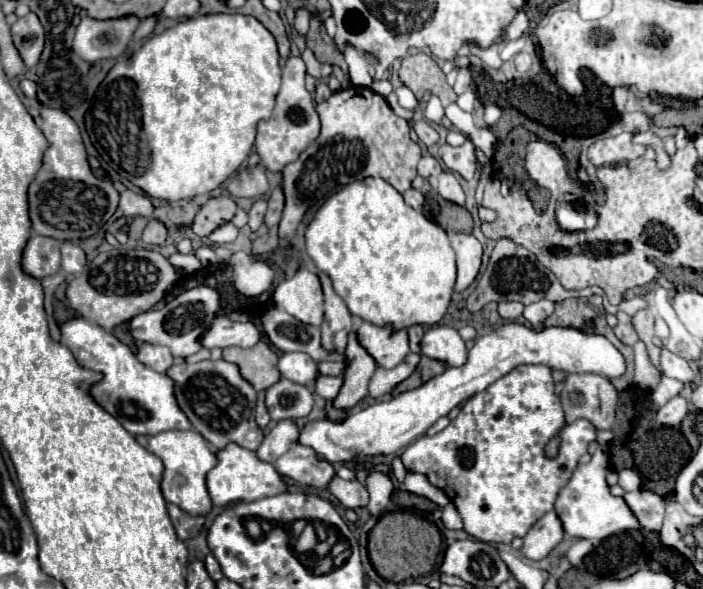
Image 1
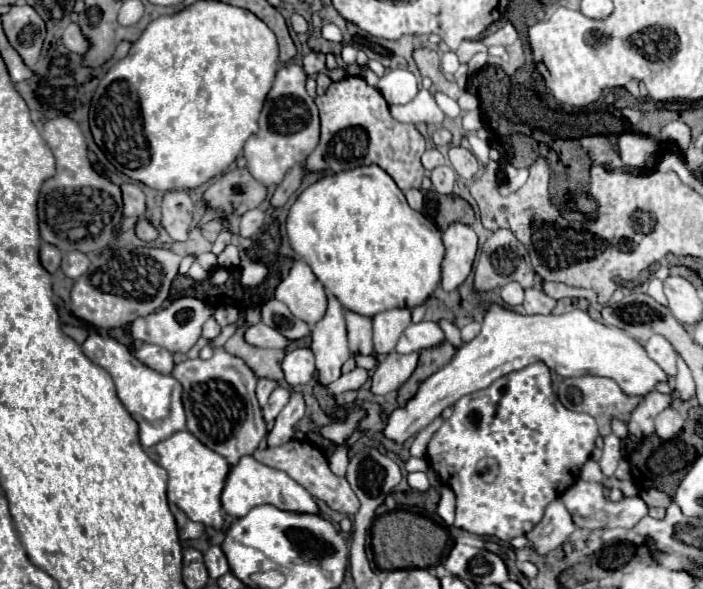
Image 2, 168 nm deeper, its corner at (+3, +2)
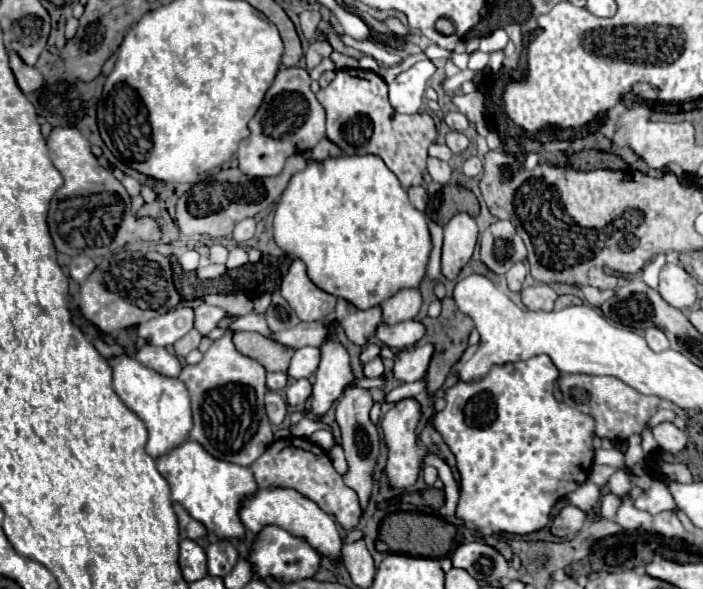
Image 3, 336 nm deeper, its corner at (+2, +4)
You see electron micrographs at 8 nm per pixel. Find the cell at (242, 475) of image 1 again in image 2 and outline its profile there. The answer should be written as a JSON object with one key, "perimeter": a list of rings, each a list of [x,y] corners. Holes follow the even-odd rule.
{"perimeter":[[[243,455],[239,463],[229,469],[229,475],[227,475],[227,481],[221,493],[221,503],[223,503],[225,513],[229,513],[231,517],[241,517],[251,507],[257,507],[261,503],[273,503],[275,507],[289,509],[289,511],[319,513],[313,497],[299,483],[295,483],[287,473],[259,463],[253,455]]]}

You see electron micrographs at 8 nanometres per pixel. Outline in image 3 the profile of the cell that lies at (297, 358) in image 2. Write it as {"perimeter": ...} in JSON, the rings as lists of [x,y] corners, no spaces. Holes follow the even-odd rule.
{"perimeter":[[[302,347],[296,349],[292,363],[288,367],[288,375],[294,379],[302,379],[302,377],[310,377],[320,363],[320,349],[318,347]]]}

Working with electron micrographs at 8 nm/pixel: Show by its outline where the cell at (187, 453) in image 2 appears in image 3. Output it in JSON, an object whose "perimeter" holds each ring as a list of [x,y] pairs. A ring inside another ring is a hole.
{"perimeter":[[[186,441],[172,453],[156,459],[160,475],[168,481],[172,491],[172,501],[184,505],[184,509],[202,525],[222,539],[244,539],[246,527],[240,521],[242,501],[258,491],[254,473],[248,467],[234,465],[228,461],[218,461],[210,457],[202,445],[196,441]]]}

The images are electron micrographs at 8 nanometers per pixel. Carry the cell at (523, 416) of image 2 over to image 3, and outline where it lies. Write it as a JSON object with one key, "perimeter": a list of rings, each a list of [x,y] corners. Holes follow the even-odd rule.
{"perimeter":[[[536,355],[528,361],[494,365],[488,375],[476,381],[456,381],[446,389],[446,407],[434,413],[430,423],[454,453],[456,467],[462,475],[456,517],[478,529],[528,535],[546,527],[554,503],[588,479],[594,459],[594,419],[554,399],[552,391],[558,375],[560,371],[548,355]]]}

